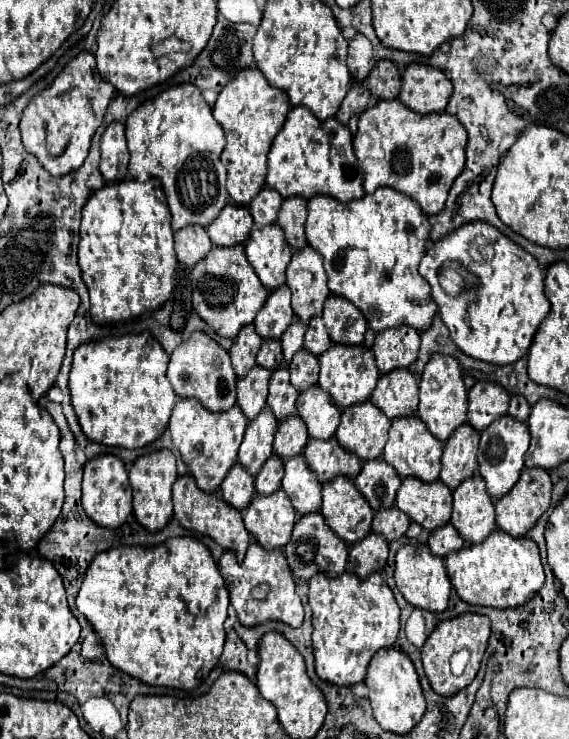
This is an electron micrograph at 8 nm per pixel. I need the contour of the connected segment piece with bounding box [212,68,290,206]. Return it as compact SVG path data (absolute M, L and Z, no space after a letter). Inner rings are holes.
M244 68L238 72L218 94L212 108L214 118L224 128L226 146L222 152L222 164L228 172L228 194L240 206L248 206L250 200L260 192L266 178L266 154L278 130L284 124L290 100L286 92L268 84L258 68Z

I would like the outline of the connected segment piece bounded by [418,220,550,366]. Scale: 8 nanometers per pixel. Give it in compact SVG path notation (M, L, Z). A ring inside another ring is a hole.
M484 220L468 222L462 228L456 228L454 232L444 236L442 240L434 242L422 256L418 272L430 284L432 298L438 306L438 314L450 330L454 344L464 354L490 364L504 366L522 358L532 342L538 324L542 322L542 318L546 318L550 310L550 302L544 296L544 268L532 254L522 250L518 244L512 244L508 236L504 236L502 232L498 232L498 228L490 226ZM478 236L486 238L492 244L492 260L472 260L470 246L472 240L476 240ZM448 260L460 262L478 278L476 292L464 292L460 298L448 298L442 292L438 284L438 270Z

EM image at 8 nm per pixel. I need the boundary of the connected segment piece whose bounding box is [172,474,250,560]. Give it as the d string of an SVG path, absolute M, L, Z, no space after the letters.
M190 474L180 476L174 486L172 486L172 500L174 500L174 518L188 530L196 530L200 534L210 536L212 540L216 540L224 550L232 550L236 552L238 560L242 560L242 556L246 554L246 548L250 544L250 532L244 528L242 522L242 514L240 510L232 508L226 500L222 500L218 494L208 494L202 492L196 486L196 480Z

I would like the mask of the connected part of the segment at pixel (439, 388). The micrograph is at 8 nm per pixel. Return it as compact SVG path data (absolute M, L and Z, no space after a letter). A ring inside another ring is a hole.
M434 354L424 366L424 372L420 376L420 404L416 414L422 418L422 422L428 426L428 430L438 438L446 440L460 424L466 422L468 412L468 390L462 380L462 368L454 356L446 354Z

